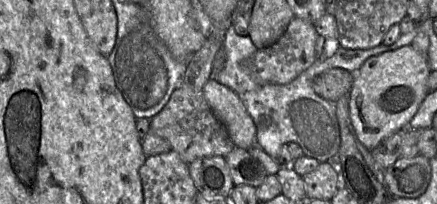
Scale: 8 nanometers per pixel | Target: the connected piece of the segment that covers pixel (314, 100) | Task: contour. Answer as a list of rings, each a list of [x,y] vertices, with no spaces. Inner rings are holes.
[[[231,25],[225,32],[223,48],[225,64],[213,78],[236,92],[244,103],[256,127],[256,145],[248,151],[262,163],[268,175],[276,175],[280,170],[282,165],[277,161],[278,152],[283,144],[289,142],[297,143],[305,156],[320,163],[328,162],[331,166],[340,163],[338,151],[341,138],[335,105],[316,94],[312,82],[316,76],[331,68],[343,68],[355,74],[369,52],[359,52],[339,45],[334,54],[328,56],[326,41],[319,36],[316,42],[316,61],[290,83],[278,85],[262,84],[252,77],[249,59],[257,47],[248,35],[239,35]]]

